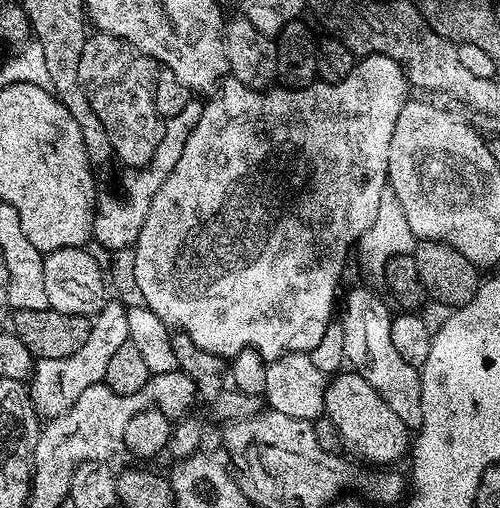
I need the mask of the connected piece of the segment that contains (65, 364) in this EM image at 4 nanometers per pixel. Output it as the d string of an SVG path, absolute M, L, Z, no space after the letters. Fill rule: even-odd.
M108 300L99 312L91 317L91 330L88 341L73 355L65 355L61 359L38 359L33 365L33 376L29 381L31 402L40 418L52 419L65 415L82 393L102 382L105 367L109 367L109 359L113 359L116 351L126 343L129 335L128 306L119 301Z

